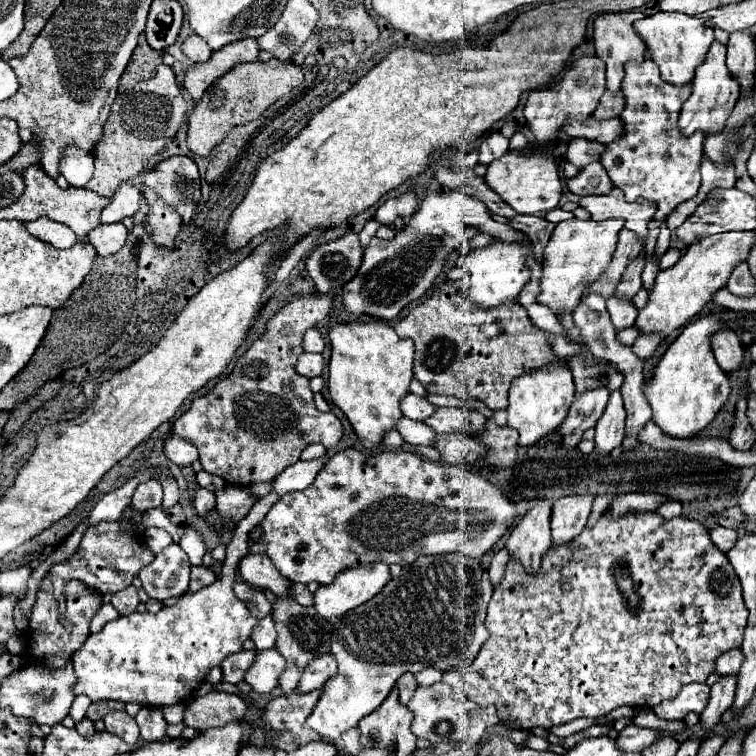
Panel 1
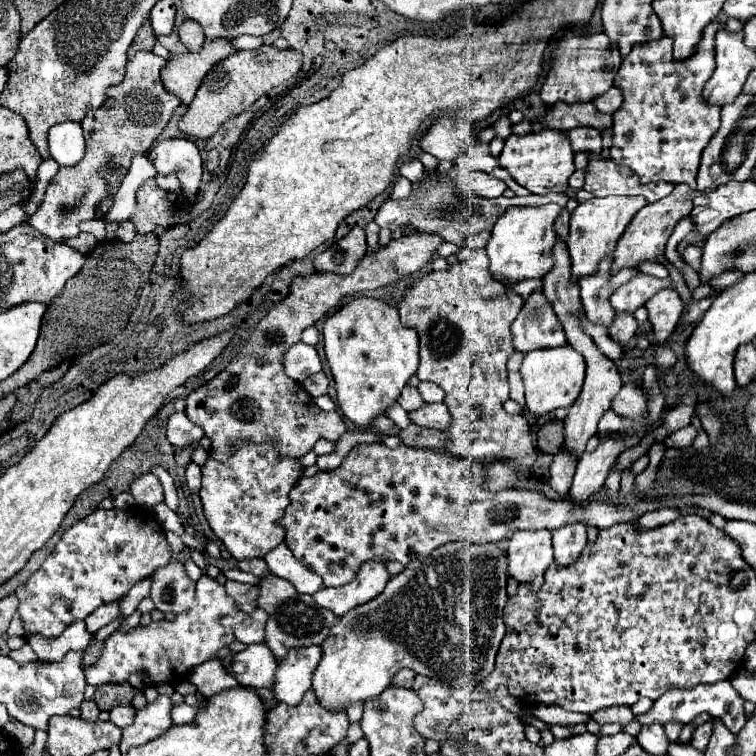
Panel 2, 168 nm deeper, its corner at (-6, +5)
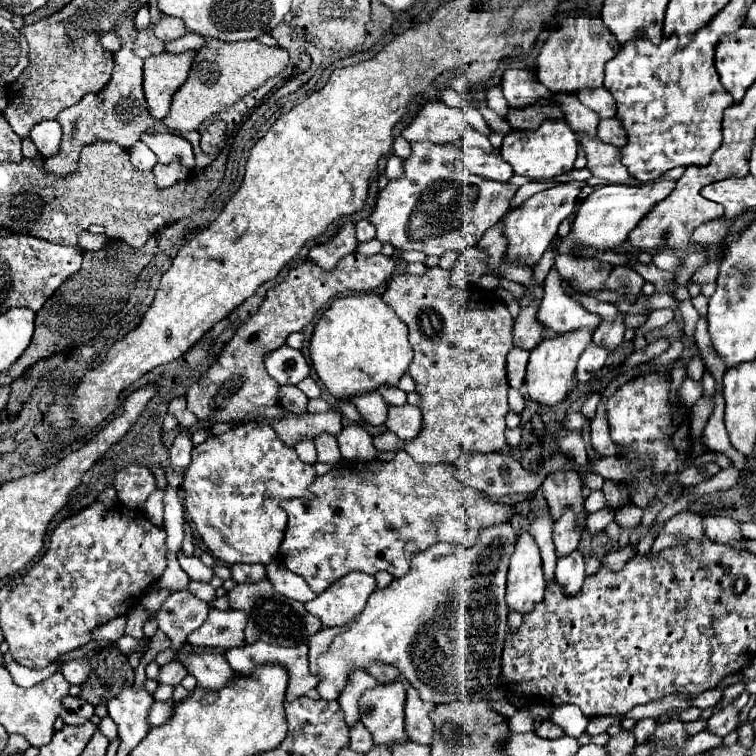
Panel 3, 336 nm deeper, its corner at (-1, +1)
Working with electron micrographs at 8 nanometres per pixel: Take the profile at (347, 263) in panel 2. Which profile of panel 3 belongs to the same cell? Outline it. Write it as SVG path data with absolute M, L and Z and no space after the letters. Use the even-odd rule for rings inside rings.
M345 222L331 240L313 246L309 250L309 258L315 264L319 264L323 270L331 270L343 256L355 252L355 248L357 248L355 228L351 222Z

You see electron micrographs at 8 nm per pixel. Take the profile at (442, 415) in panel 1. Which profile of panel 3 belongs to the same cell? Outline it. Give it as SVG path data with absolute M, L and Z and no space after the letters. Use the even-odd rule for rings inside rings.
M389 406L387 408L387 420L385 426L387 430L391 430L399 440L409 440L415 438L421 430L421 410L417 406Z

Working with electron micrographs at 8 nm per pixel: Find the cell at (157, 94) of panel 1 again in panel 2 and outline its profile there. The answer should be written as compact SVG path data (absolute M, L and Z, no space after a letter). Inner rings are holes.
M138 52L126 66L126 78L118 86L108 88L104 106L88 110L82 122L86 138L84 162L72 168L60 168L60 172L52 178L40 208L28 218L32 228L54 242L66 242L78 236L78 224L84 218L92 218L96 206L108 198L110 182L106 178L122 168L128 170L136 154L146 154L150 150L154 140L170 122L174 110L180 106L180 98L170 94L162 84L162 68L166 64L168 62L164 58L152 52Z

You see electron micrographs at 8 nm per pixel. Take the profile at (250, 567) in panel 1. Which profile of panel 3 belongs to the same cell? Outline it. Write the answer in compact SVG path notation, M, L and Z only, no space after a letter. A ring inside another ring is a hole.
M247 422L237 428L209 436L203 444L193 448L193 458L187 470L183 472L183 490L185 490L185 512L189 520L195 524L195 530L203 538L209 552L225 564L271 564L277 558L277 550L281 546L287 512L279 506L283 498L299 498L311 496L309 486L315 480L313 464L305 464L299 460L293 446L279 440L275 430L269 424Z

